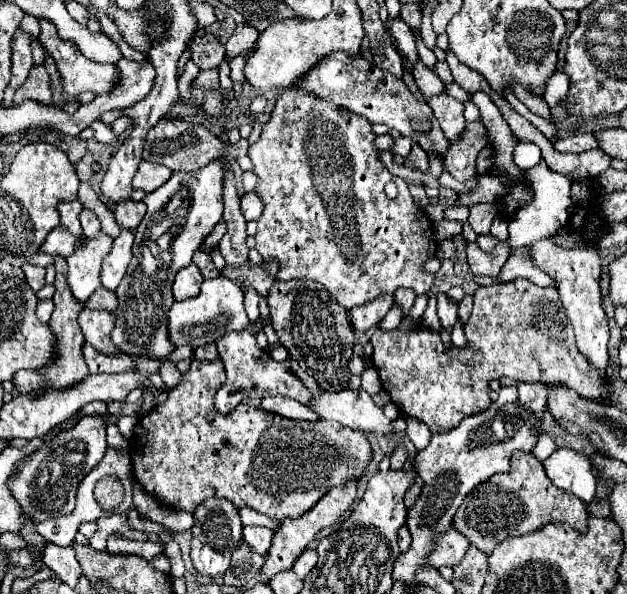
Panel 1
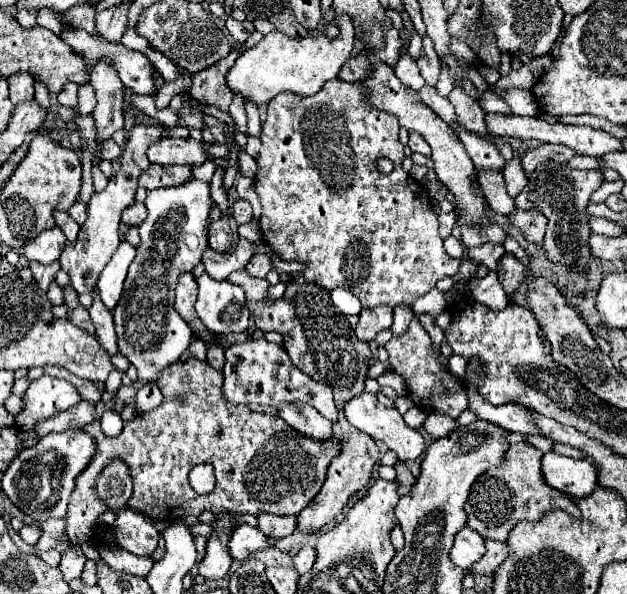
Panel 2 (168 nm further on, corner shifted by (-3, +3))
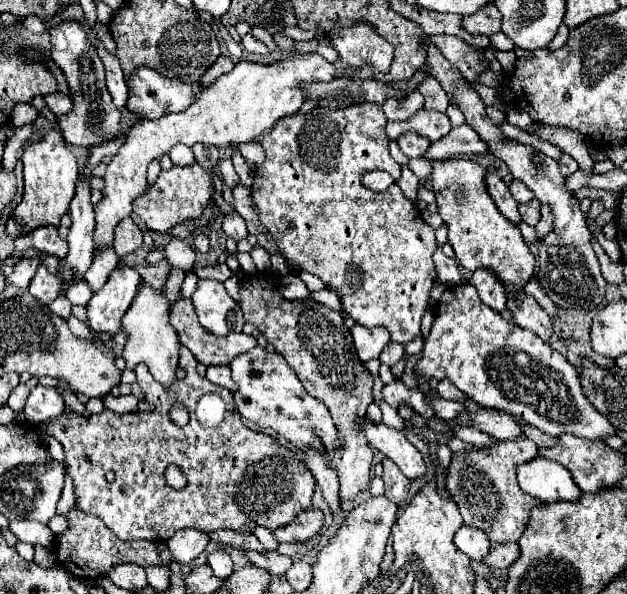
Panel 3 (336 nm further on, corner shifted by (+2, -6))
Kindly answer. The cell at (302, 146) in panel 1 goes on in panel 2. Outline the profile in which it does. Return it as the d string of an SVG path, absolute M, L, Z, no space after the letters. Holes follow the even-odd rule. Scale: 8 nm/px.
M340 78L328 80L320 92L316 92L314 96L298 96L294 92L282 92L278 94L270 104L268 104L268 116L266 122L262 126L262 148L256 156L256 194L260 198L262 204L262 216L258 220L260 224L260 232L262 232L262 240L284 260L284 262L306 262L306 270L302 272L302 276L308 282L320 284L326 290L334 290L334 288L348 288L352 294L356 294L362 302L362 306L366 308L374 308L378 304L390 304L392 308L396 304L414 304L416 298L424 296L426 292L430 292L438 280L446 278L446 276L454 276L458 272L460 260L450 258L444 252L442 246L442 238L438 234L438 220L436 214L432 210L432 200L428 196L426 188L420 188L418 182L414 178L410 178L408 172L402 170L402 158L404 158L404 146L398 140L398 120L394 120L394 116L386 114L386 112L378 112L376 108L370 108L370 104L366 104L362 100L362 88L358 88L358 84L350 84L344 82ZM378 158L390 158L394 162L394 172L390 176L382 176L376 170L376 160Z

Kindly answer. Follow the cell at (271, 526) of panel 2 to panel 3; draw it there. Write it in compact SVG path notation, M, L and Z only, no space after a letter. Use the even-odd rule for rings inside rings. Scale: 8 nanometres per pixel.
M309 507L305 513L297 515L293 523L289 523L285 529L275 529L273 535L279 543L303 543L317 535L325 523L325 515L319 507Z

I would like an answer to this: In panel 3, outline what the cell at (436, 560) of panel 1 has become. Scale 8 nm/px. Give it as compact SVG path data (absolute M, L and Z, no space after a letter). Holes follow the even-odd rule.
M461 525L461 529L455 535L455 545L471 561L483 561L485 555L489 553L489 537L487 537L487 533L477 529L477 527L471 527L471 525Z

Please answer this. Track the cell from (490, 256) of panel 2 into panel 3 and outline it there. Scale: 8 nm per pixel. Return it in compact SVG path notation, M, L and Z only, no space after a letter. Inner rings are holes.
M477 269L469 283L473 283L473 287L477 289L481 301L485 305L489 305L493 311L503 313L507 309L507 295L505 295L505 287L503 283L495 277L493 271L489 269Z

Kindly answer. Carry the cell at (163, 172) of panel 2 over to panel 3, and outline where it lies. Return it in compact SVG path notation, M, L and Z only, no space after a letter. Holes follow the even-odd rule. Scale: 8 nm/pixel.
M199 163L187 167L171 167L169 171L163 171L159 175L157 183L147 193L137 197L137 201L133 203L133 213L139 215L149 229L163 233L165 229L171 229L189 219L199 219L203 215L203 209L211 201L213 189L215 185L211 175Z

